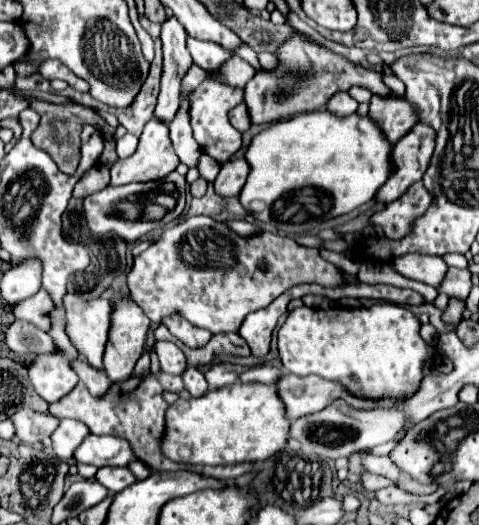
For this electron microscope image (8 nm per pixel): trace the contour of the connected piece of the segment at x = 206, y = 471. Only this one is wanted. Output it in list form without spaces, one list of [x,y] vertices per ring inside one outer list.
[[[152,360],[148,374],[132,376],[122,382],[114,382],[114,384],[110,384],[108,392],[100,398],[92,396],[88,392],[88,388],[82,382],[78,382],[78,386],[70,394],[66,394],[56,404],[50,404],[50,412],[60,418],[74,418],[74,420],[88,424],[88,428],[92,428],[92,434],[112,434],[112,436],[128,438],[132,448],[136,448],[136,456],[144,464],[148,464],[152,470],[194,470],[204,476],[220,478],[224,482],[234,480],[242,474],[250,474],[250,472],[258,474],[262,470],[260,462],[242,462],[242,464],[228,464],[228,466],[194,466],[194,464],[172,462],[170,458],[166,458],[160,450],[160,440],[164,438],[164,432],[166,432],[164,416],[168,410],[168,402],[162,398],[164,388],[160,386],[160,382],[156,378],[158,372],[160,372],[160,364],[156,360]]]

